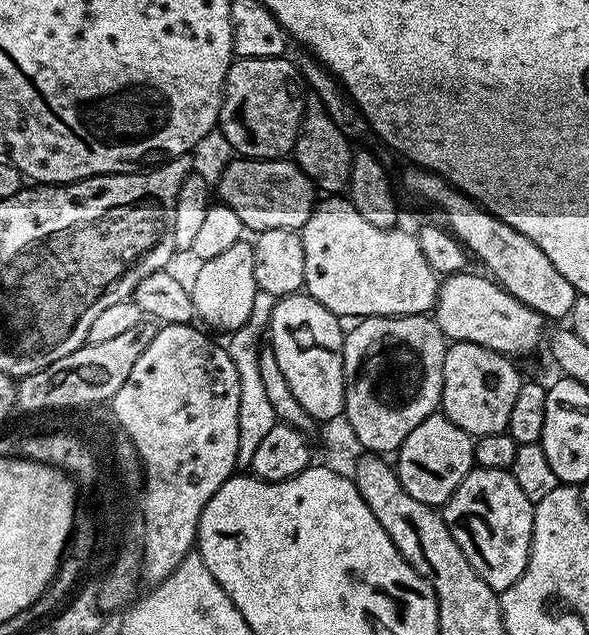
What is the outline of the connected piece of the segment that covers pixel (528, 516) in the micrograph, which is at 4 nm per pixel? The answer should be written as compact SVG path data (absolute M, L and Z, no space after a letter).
M478 467L463 478L453 497L443 505L445 524L455 542L459 542L459 550L467 554L467 562L475 566L479 578L498 594L506 592L527 566L533 541L534 507L509 470Z

